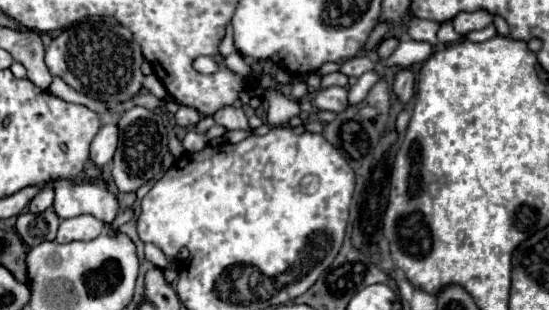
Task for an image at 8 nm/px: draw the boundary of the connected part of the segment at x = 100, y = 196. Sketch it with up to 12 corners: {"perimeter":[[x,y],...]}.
{"perimeter":[[54,181],[58,217],[112,223],[116,197],[98,183]]}

